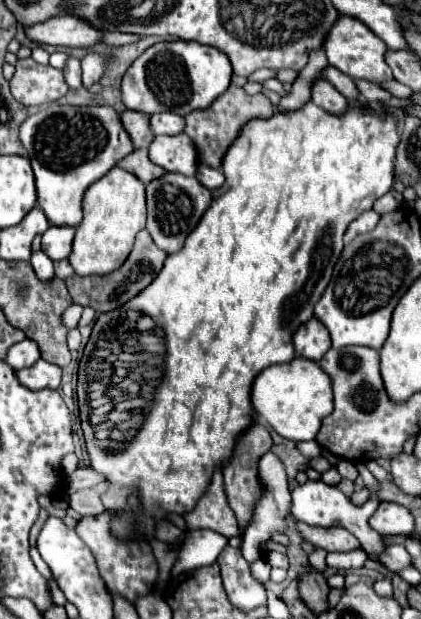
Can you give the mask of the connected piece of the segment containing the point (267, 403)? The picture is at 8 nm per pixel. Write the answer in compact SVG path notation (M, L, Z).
M295 358L289 364L275 364L265 368L253 384L251 402L257 416L273 426L283 438L303 442L315 440L323 418L333 412L333 390L331 378L321 366L309 358Z

